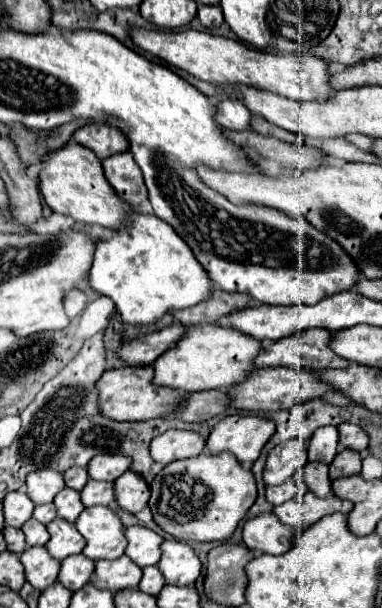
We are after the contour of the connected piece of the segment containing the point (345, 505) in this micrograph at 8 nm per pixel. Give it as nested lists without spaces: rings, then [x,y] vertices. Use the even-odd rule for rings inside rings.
[[[306,491],[304,495],[294,497],[282,505],[274,507],[274,513],[280,517],[282,523],[286,523],[298,531],[304,531],[310,525],[314,525],[316,521],[320,521],[324,515],[330,515],[336,511],[348,515],[352,511],[352,507],[354,507],[352,501],[340,499],[336,495],[330,495],[328,499],[320,499],[312,491]]]

